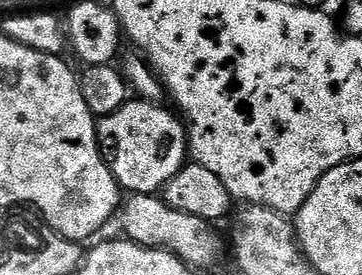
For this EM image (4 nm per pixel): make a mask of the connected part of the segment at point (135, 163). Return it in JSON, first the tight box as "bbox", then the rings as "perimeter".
{"bbox":[97,97,188,195],"perimeter":[[[141,97],[131,98],[116,113],[103,115],[97,120],[98,124],[98,146],[102,149],[102,156],[108,160],[110,170],[118,179],[118,185],[123,192],[135,195],[153,195],[161,192],[176,173],[185,167],[188,162],[188,131],[183,120],[173,110],[161,107],[161,102],[143,99]]]}

